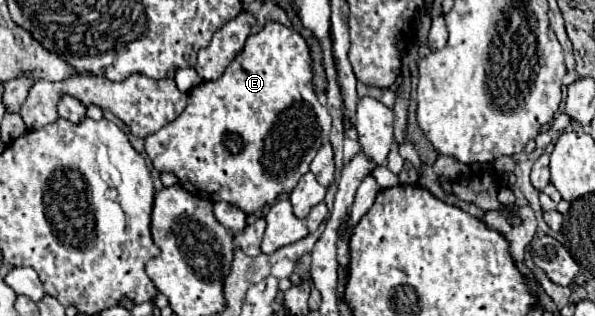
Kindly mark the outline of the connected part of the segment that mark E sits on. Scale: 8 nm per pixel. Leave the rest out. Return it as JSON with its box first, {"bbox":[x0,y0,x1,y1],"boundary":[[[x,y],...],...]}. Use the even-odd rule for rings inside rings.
{"bbox":[145,22,329,214],"boundary":[[[267,22],[257,34],[247,38],[245,48],[221,78],[201,82],[189,90],[187,108],[173,122],[147,136],[145,152],[157,172],[173,172],[187,192],[211,202],[235,204],[245,214],[251,214],[297,186],[299,178],[309,172],[313,154],[329,140],[329,130],[329,110],[319,104],[313,90],[309,46],[297,30],[279,22]]]}

